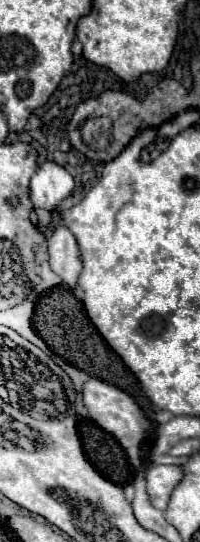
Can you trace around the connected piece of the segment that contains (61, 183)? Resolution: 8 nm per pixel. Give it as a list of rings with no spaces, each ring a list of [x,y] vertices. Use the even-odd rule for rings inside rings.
[[[44,161],[42,165],[38,165],[30,183],[30,199],[34,207],[54,211],[54,207],[72,191],[74,179],[62,165],[58,165],[56,161]]]

